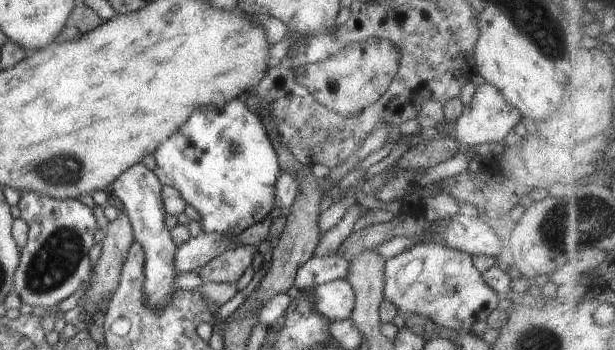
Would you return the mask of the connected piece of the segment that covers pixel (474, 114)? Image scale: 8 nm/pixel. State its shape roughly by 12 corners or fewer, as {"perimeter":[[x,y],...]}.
{"perimeter":[[489,82],[476,86],[453,137],[464,145],[504,141],[520,111]]}

